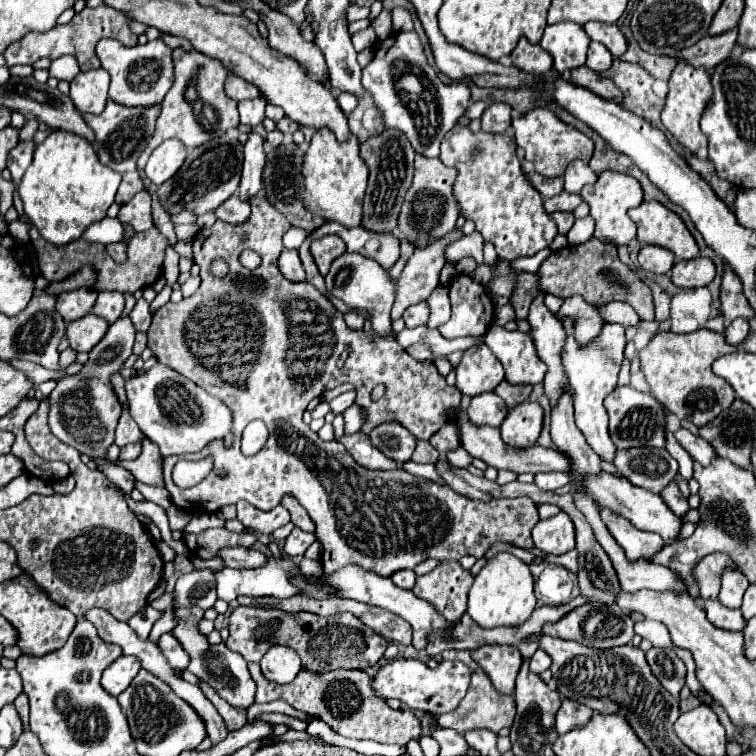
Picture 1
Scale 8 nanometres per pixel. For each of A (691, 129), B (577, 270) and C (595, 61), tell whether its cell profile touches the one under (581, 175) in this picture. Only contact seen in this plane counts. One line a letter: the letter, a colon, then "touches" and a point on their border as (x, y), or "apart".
A: apart
B: apart
C: apart

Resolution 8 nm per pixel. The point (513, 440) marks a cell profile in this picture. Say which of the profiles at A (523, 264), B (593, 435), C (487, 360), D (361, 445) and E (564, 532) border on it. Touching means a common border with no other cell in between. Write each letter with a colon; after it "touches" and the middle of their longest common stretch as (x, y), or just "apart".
A: apart
B: apart
C: apart
D: apart
E: apart

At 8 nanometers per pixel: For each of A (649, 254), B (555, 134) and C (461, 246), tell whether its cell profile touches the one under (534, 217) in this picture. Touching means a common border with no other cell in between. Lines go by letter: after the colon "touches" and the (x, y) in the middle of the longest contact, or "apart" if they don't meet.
A: apart
B: touches (514, 141)
C: touches (481, 234)

